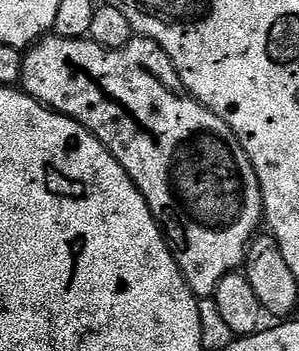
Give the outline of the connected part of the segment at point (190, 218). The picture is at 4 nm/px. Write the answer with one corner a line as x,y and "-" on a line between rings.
56,36
40,38
23,54
21,86
32,98
36,98
44,106
54,110
56,114
64,114
66,118
77,120
89,133
97,136
97,140
101,140
105,149
119,161
121,168
125,168
125,172
134,180
135,187
139,189
141,196
145,196
155,221
165,231
165,237
175,255
175,262
196,298
212,297
222,278
227,274
236,273
244,265
244,255
247,248
260,229
258,226
261,226
264,221
263,197
257,180
257,172
253,172
253,164
249,160
249,156
245,156
245,148
241,148
241,144
235,133
229,128
229,124
225,124
225,120
221,120
213,112
209,112
209,108
205,108
183,89
169,56
165,56
165,52
156,42
142,36
135,36
125,48
106,50
101,48
101,44
92,42
87,36
75,39

